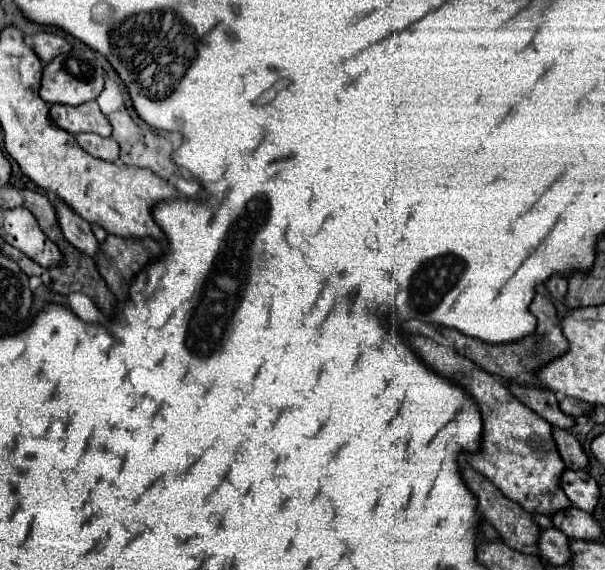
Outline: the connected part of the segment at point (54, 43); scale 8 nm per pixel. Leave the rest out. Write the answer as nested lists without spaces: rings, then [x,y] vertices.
[[[38,32],[32,36],[32,42],[34,42],[32,48],[38,52],[44,64],[48,64],[54,56],[72,50],[72,44],[62,34],[56,32]]]

